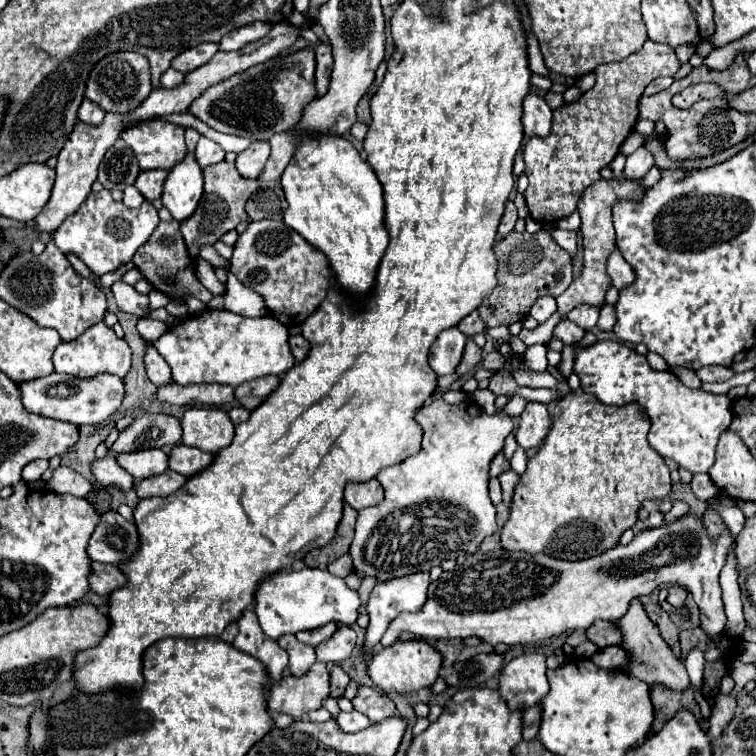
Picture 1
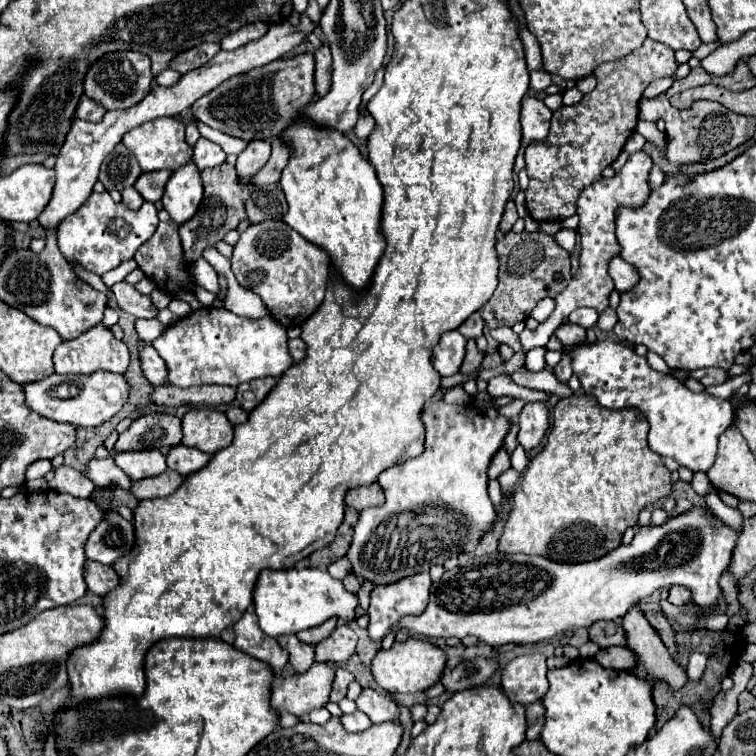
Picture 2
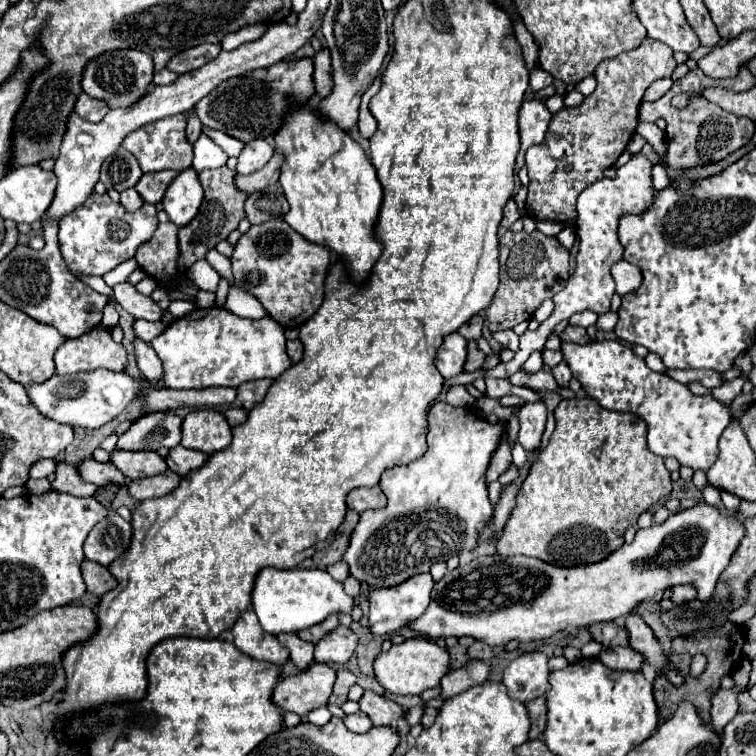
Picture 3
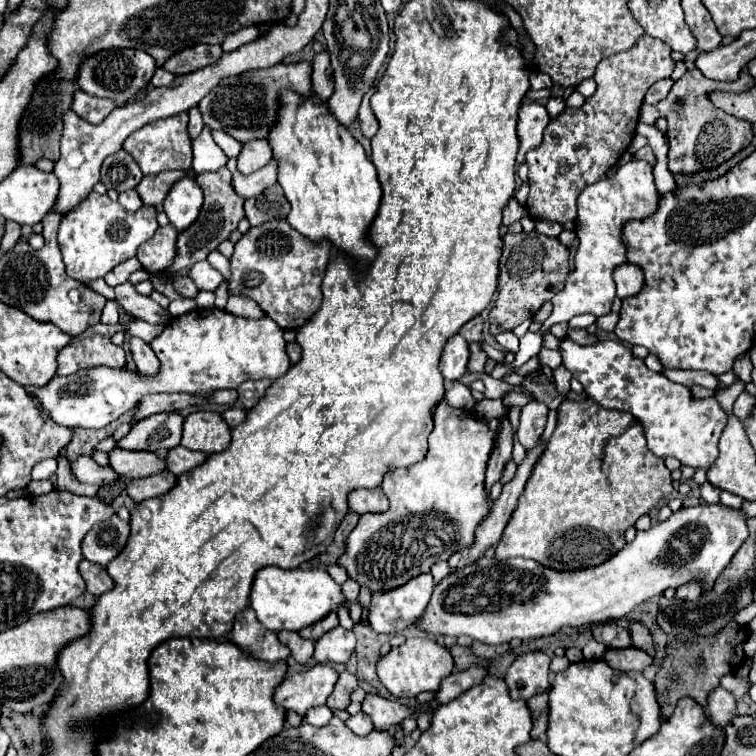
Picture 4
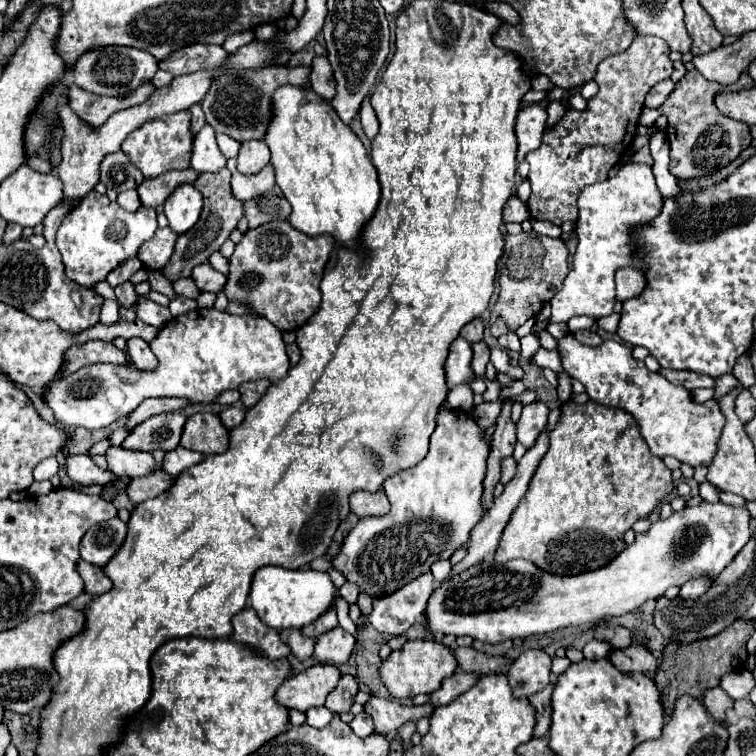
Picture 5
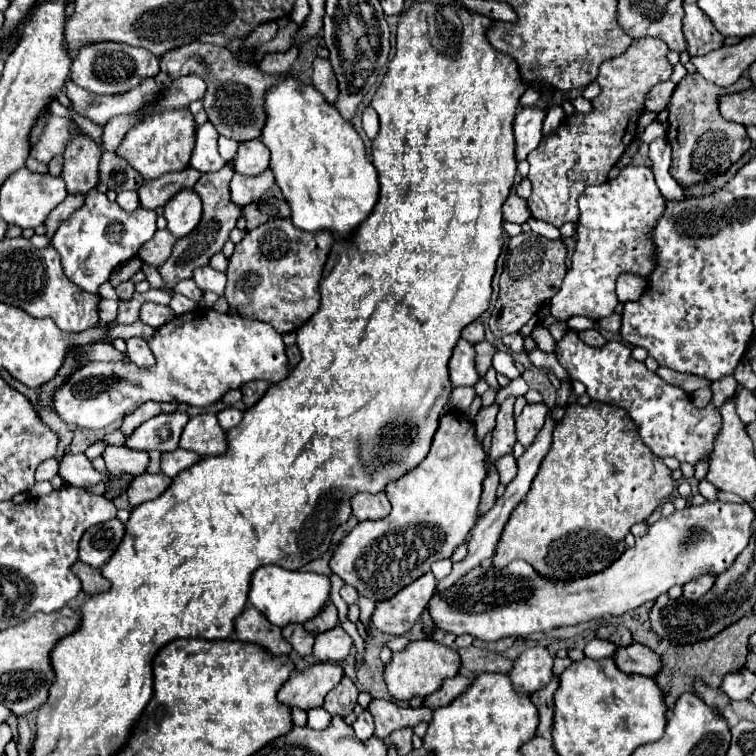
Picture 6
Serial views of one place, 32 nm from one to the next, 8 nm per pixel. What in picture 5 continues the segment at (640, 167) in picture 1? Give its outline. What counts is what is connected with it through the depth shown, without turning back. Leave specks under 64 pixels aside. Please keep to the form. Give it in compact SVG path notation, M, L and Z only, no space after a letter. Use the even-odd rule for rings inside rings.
M628 162L622 164L614 178L606 178L598 184L584 188L578 198L580 216L576 220L578 248L574 254L572 270L568 272L562 290L552 298L552 316L550 322L568 322L572 316L588 314L602 318L612 314L616 302L614 274L624 266L636 266L642 272L646 264L632 258L636 246L630 242L630 228L634 224L646 224L660 212L662 194L656 188L652 168L648 164ZM526 334L520 338L520 360L530 360L540 350L540 340L536 334Z

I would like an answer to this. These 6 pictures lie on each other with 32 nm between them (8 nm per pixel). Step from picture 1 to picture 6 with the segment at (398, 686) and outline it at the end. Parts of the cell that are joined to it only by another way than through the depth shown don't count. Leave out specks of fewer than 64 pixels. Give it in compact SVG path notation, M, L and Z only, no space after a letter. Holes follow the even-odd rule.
M414 640L402 652L394 652L392 660L384 666L384 680L388 692L396 700L412 700L414 696L430 696L432 692L440 690L442 680L452 678L458 674L460 656L456 650L436 642L436 640Z

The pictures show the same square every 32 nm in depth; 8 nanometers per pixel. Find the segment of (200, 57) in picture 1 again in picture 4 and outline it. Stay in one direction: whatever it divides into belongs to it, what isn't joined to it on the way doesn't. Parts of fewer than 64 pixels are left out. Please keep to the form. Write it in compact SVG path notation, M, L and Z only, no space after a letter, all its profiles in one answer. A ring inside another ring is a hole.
M198 44L194 48L186 48L186 50L174 54L174 58L170 58L162 68L166 68L172 74L188 74L192 70L200 70L200 68L212 64L212 60L218 60L218 56L222 56L220 46Z

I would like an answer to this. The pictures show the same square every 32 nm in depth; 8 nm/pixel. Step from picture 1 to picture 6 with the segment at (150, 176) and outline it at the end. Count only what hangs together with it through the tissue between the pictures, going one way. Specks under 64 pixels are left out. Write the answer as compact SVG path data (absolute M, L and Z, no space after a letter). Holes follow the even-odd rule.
M186 168L182 172L168 172L166 176L160 176L156 180L146 180L140 188L142 192L142 208L158 208L164 206L180 188L194 186L196 180L202 176L202 172L194 168Z

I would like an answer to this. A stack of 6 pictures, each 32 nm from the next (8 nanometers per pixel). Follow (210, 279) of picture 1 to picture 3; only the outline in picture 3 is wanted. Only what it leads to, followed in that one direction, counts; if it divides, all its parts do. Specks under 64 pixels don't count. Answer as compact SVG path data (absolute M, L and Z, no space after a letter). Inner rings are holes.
M198 260L194 266L190 266L188 278L190 278L198 288L208 290L208 292L216 292L218 282L220 282L220 274L218 274L206 260Z

